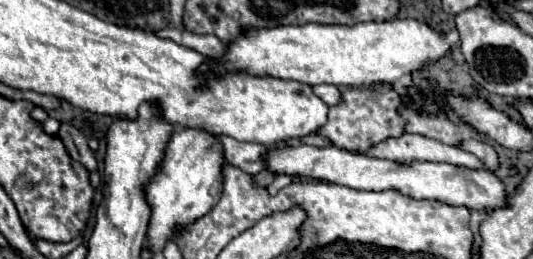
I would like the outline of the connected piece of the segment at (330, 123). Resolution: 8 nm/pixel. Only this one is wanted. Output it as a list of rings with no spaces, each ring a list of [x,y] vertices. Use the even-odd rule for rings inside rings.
[[[347,88],[341,92],[341,102],[329,106],[329,120],[317,130],[317,134],[325,136],[337,148],[355,148],[357,152],[365,152],[387,138],[399,138],[405,134],[407,120],[399,114],[399,108],[401,96],[393,88],[385,92]]]

